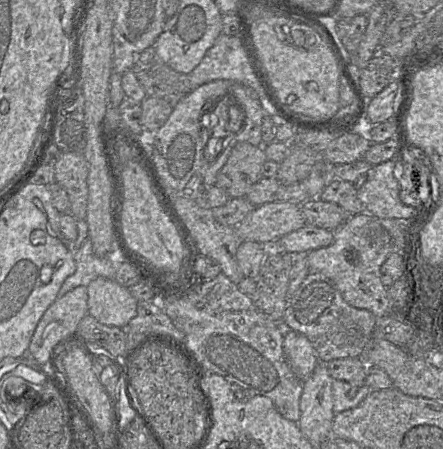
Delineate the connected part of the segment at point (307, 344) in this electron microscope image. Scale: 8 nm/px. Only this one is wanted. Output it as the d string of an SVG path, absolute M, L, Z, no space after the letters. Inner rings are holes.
M296 331L284 336L283 350L293 373L303 382L320 362L318 355L308 338Z

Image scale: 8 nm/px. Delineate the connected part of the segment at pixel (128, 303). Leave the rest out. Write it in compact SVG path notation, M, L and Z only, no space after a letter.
M98 277L87 286L88 314L99 323L126 330L129 322L137 314L138 301L131 295L129 287L118 284L115 279Z

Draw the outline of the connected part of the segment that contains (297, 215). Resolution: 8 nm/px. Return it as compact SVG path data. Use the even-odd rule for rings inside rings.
M272 202L255 207L237 226L240 241L270 246L281 237L306 225L299 204Z

